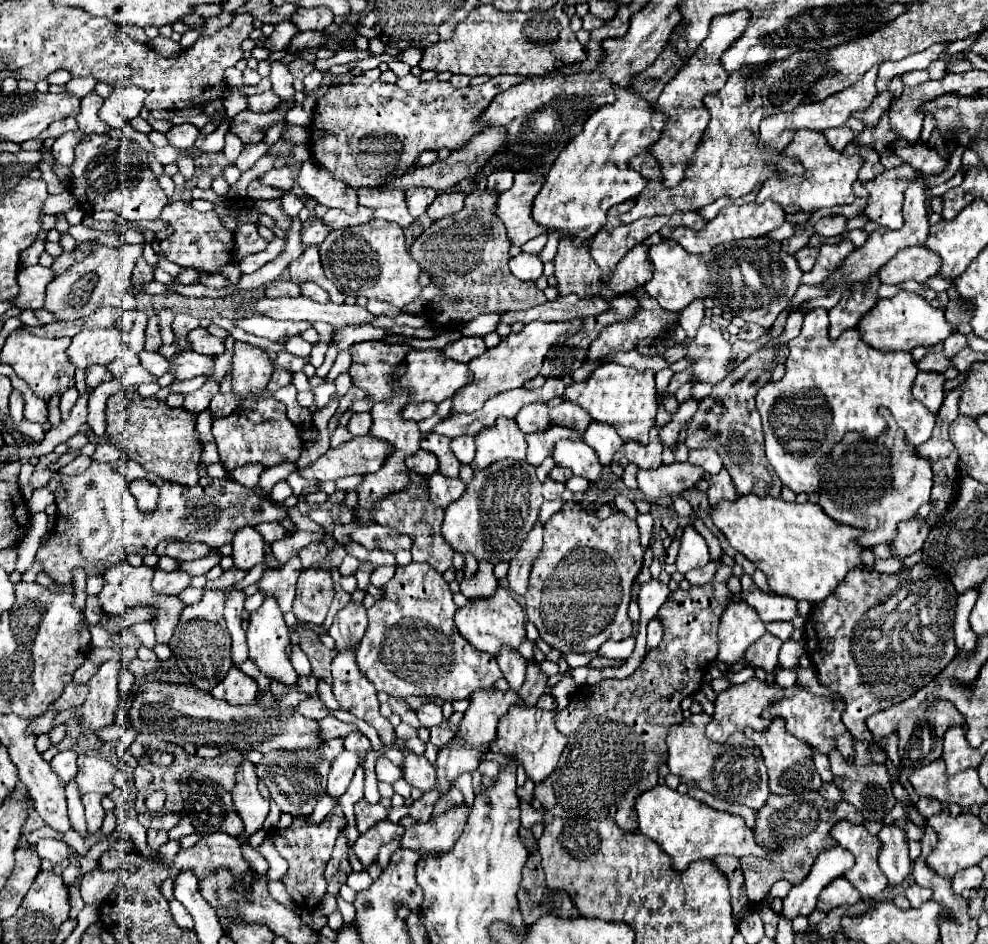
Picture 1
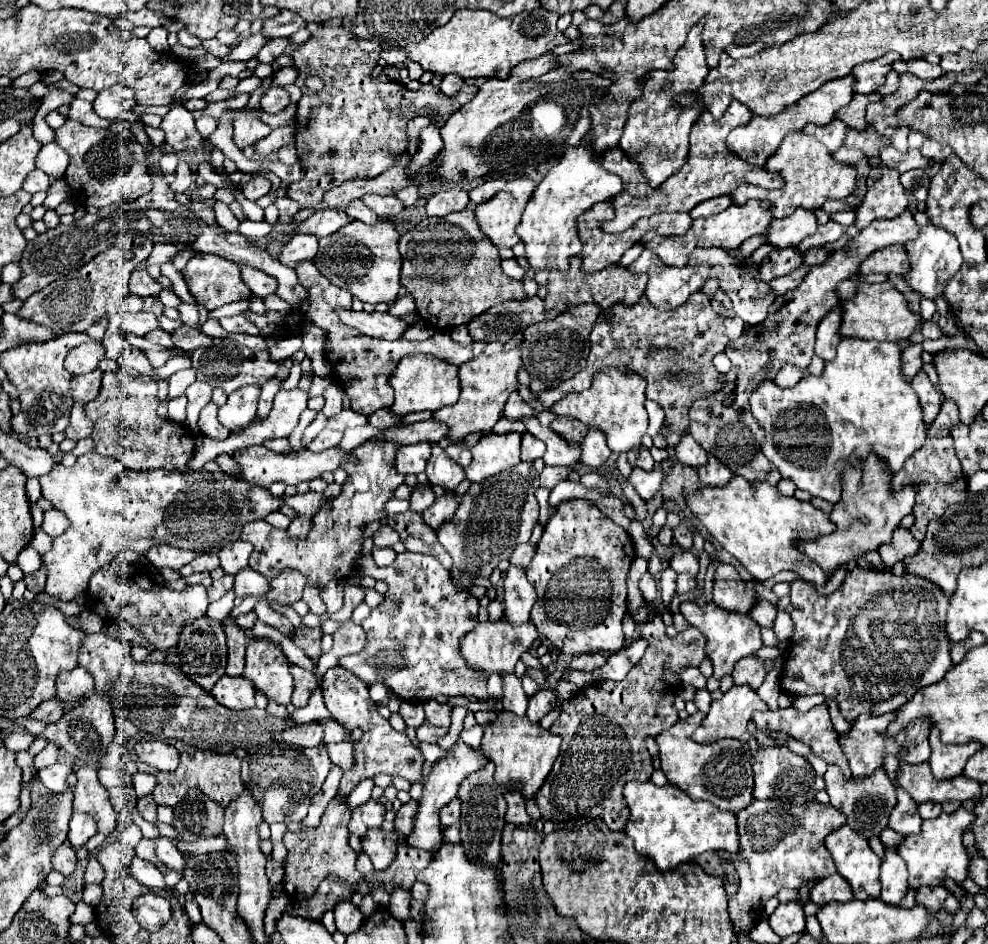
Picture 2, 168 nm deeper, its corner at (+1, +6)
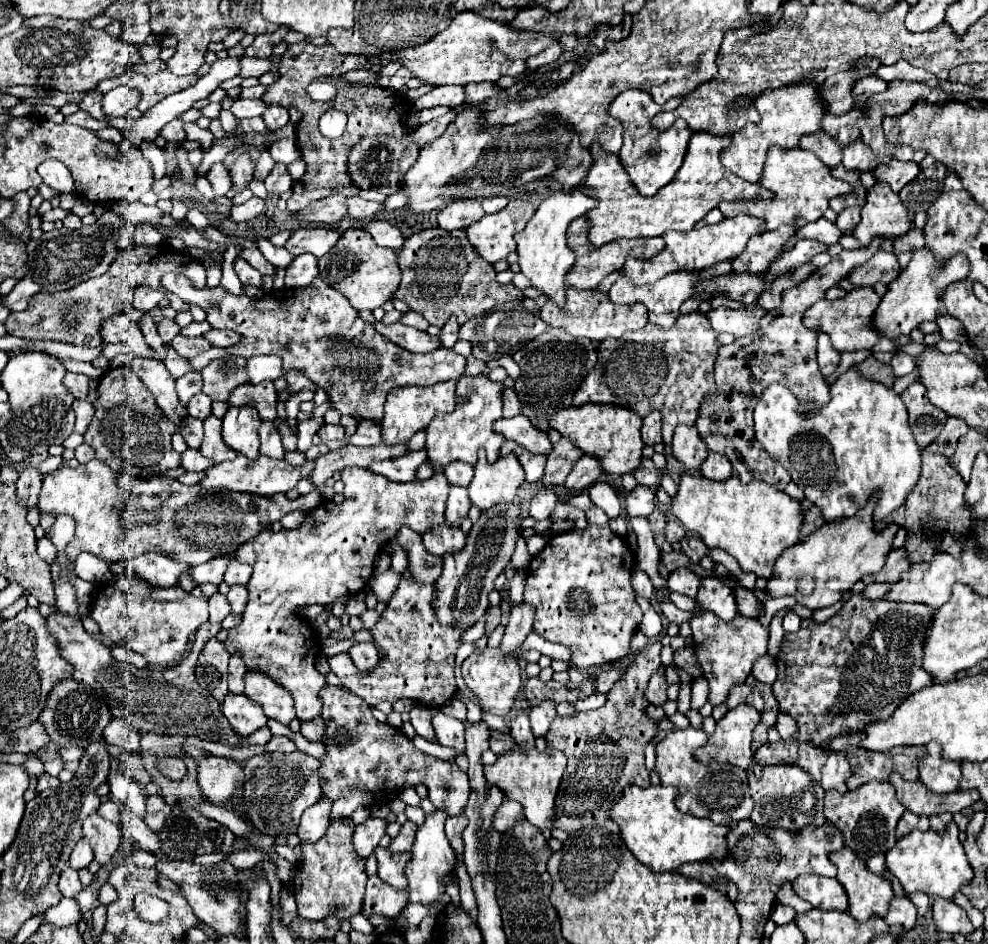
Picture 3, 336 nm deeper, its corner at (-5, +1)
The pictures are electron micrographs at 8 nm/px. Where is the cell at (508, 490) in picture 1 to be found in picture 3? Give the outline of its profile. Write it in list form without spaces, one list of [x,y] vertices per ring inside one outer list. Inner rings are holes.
[[[517,503],[509,505],[507,509],[499,509],[491,515],[481,513],[479,521],[473,523],[465,549],[455,555],[445,555],[443,573],[435,583],[435,599],[433,599],[433,611],[437,613],[437,621],[441,621],[441,625],[457,625],[459,629],[469,629],[483,619],[489,607],[487,595],[495,589],[493,583],[497,575],[511,561],[515,543],[519,539],[517,529],[519,521],[521,513]]]

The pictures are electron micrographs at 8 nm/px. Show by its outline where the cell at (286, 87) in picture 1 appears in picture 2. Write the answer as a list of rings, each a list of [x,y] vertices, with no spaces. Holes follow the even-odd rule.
[[[271,86],[269,90],[265,90],[261,98],[261,110],[267,114],[277,114],[287,104],[289,104],[289,94],[283,86]]]

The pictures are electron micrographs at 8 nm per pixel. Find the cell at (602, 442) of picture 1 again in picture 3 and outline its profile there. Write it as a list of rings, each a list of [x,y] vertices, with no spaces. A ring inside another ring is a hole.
[[[583,455],[583,457],[575,463],[573,471],[569,473],[569,477],[567,477],[567,481],[565,481],[565,489],[569,489],[569,491],[585,491],[585,489],[589,489],[601,475],[603,475],[603,469],[601,469],[599,461],[597,461],[595,457]]]

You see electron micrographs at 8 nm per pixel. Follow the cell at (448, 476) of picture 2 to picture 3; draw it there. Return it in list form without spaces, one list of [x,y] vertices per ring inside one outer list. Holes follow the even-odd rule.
[[[451,487],[449,499],[447,499],[447,509],[445,509],[445,521],[451,527],[461,527],[461,521],[467,517],[471,507],[469,495],[465,487]]]

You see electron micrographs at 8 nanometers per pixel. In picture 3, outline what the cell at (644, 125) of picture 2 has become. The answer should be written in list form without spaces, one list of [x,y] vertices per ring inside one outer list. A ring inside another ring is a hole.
[[[627,89],[625,93],[617,95],[613,105],[609,105],[609,115],[617,117],[621,121],[625,133],[623,133],[623,147],[619,151],[621,165],[625,167],[627,175],[631,177],[635,189],[643,197],[655,195],[661,187],[665,187],[669,181],[673,181],[677,169],[683,163],[689,139],[691,139],[691,129],[687,125],[671,125],[667,131],[657,131],[649,125],[649,119],[657,115],[659,111],[669,109],[667,105],[657,105],[651,101],[649,93],[637,91],[637,89]]]

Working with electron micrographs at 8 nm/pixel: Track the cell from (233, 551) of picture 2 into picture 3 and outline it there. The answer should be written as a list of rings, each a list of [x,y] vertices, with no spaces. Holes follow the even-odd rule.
[[[231,557],[229,565],[223,573],[223,581],[227,585],[247,585],[247,581],[251,579],[251,573],[253,573],[251,565],[243,565],[235,557]]]

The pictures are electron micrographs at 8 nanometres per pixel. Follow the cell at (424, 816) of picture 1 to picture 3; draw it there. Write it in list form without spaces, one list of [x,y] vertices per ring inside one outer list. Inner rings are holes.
[[[407,821],[407,823],[401,827],[401,833],[391,841],[389,851],[391,851],[391,853],[405,853],[405,851],[409,851],[411,845],[413,845],[413,833],[417,833],[417,827],[415,827],[415,823]]]

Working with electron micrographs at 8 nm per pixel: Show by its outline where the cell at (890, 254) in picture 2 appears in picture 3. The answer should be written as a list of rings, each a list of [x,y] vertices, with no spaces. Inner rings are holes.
[[[877,251],[875,257],[871,257],[865,265],[861,265],[849,273],[849,281],[855,287],[873,287],[875,283],[889,285],[891,281],[897,279],[899,271],[901,269],[899,269],[897,257],[893,253]]]

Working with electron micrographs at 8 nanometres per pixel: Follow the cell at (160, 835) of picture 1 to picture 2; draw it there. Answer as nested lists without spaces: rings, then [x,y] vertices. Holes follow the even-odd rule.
[[[143,838],[143,840],[137,844],[137,848],[135,848],[135,850],[137,850],[137,856],[139,856],[139,858],[145,858],[145,860],[151,860],[151,862],[157,862],[153,840]]]

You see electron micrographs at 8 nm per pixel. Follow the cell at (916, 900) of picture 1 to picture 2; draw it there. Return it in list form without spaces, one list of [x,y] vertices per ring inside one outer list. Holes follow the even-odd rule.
[[[925,886],[925,888],[919,888],[915,898],[917,898],[917,904],[929,908],[931,912],[937,912],[939,908],[955,910],[955,906],[957,906],[957,910],[959,910],[959,900],[955,902],[955,898],[951,896],[951,892],[945,890],[943,886],[933,886],[933,888]]]

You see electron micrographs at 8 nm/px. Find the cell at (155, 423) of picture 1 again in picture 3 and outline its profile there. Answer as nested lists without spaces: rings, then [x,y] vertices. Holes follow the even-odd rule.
[[[129,365],[113,367],[103,375],[93,407],[95,415],[83,437],[85,443],[95,449],[95,457],[113,471],[129,473],[131,477],[147,477],[179,467],[179,453],[171,447],[171,437],[177,429],[161,413],[161,409],[157,409],[151,401],[149,389],[141,383],[141,379],[137,379]]]

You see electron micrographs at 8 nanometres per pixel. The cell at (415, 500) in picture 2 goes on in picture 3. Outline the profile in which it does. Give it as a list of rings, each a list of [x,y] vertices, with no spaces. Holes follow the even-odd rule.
[[[347,467],[341,473],[341,479],[345,483],[345,501],[341,505],[315,507],[313,511],[307,513],[301,527],[293,529],[293,531],[281,529],[281,531],[273,533],[271,529],[265,529],[257,537],[243,543],[235,553],[235,559],[239,559],[241,563],[249,563],[253,567],[253,575],[247,583],[249,599],[247,599],[247,607],[243,611],[241,623],[237,627],[229,629],[229,635],[223,645],[231,655],[239,653],[249,671],[265,673],[267,677],[271,677],[273,681],[283,685],[295,701],[295,711],[297,711],[299,721],[311,721],[321,715],[319,691],[325,687],[325,677],[315,669],[315,659],[319,655],[319,649],[307,647],[305,635],[299,637],[299,633],[297,633],[297,637],[295,635],[289,637],[291,625],[295,623],[295,617],[297,617],[297,609],[313,605],[313,603],[329,605],[339,597],[349,597],[353,593],[363,591],[367,587],[367,581],[373,575],[375,557],[391,539],[395,539],[395,535],[401,527],[409,527],[415,533],[423,535],[429,529],[445,523],[443,511],[445,511],[445,503],[447,503],[449,483],[447,483],[444,473],[435,472],[431,478],[422,481],[395,483],[395,481],[389,481],[387,477],[375,475],[367,469]]]

